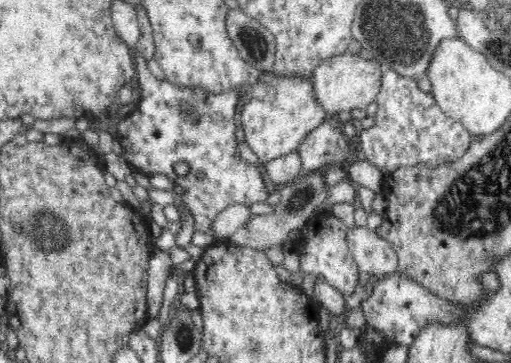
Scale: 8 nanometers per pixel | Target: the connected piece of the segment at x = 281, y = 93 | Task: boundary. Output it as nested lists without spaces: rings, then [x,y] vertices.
[[[264,70],[260,74],[259,82],[244,88],[246,93],[242,100],[243,106],[238,112],[246,135],[245,142],[258,157],[257,164],[298,151],[306,136],[325,121],[326,113],[316,100],[311,78],[276,77],[272,70]]]

